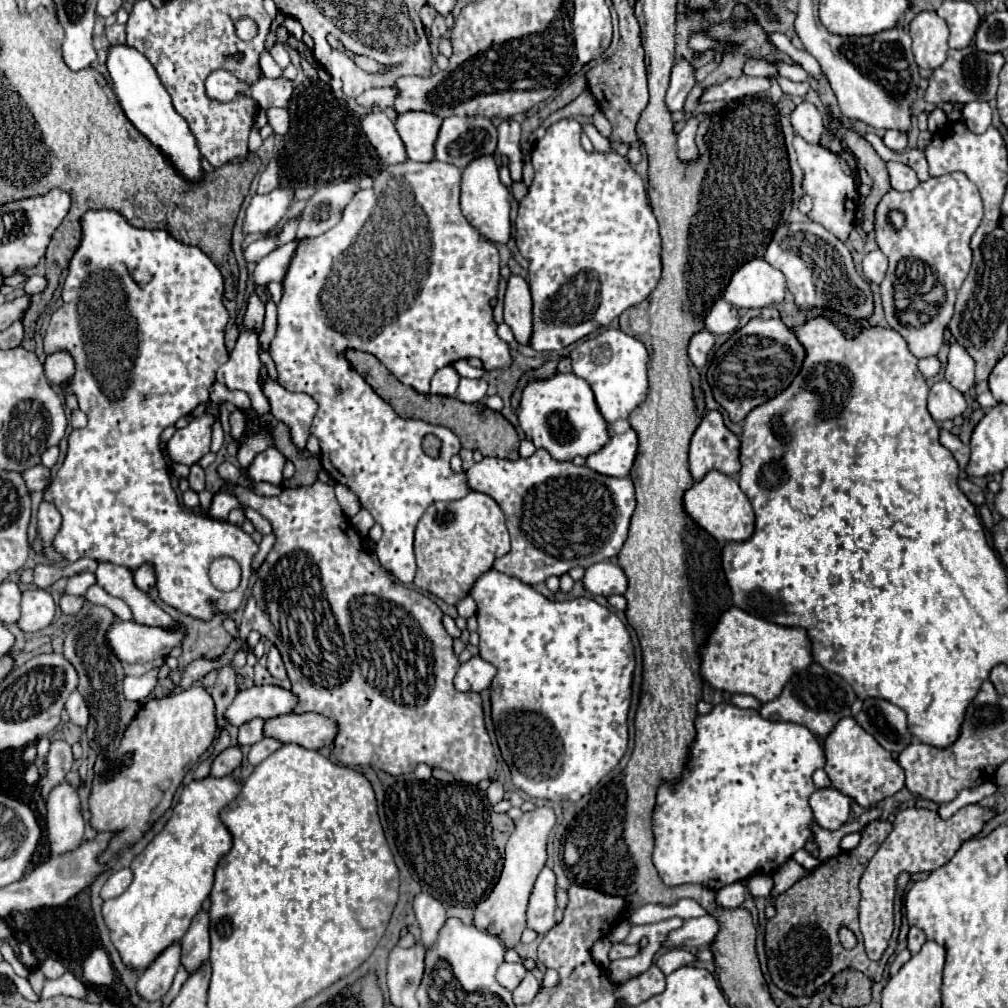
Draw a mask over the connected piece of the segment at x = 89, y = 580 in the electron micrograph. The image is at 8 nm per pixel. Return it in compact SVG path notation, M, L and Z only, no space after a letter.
M83 572L83 574L71 576L71 578L67 580L67 586L65 586L65 594L83 596L91 584L95 584L95 576L93 576L91 572Z

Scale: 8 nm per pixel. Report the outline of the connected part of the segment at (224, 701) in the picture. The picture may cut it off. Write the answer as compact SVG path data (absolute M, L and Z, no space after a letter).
M225 666L225 668L221 668L221 672L217 676L217 682L215 682L213 690L211 690L215 708L217 708L217 722L219 722L219 726L227 726L225 718L223 718L223 712L231 704L231 700L235 698L235 694L237 694L235 670L231 666Z

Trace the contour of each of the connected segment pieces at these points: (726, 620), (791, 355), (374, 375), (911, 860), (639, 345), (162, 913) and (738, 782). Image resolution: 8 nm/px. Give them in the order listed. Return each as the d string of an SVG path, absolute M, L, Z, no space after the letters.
M729 608L717 622L709 644L701 648L701 676L715 688L731 694L749 694L761 702L775 700L787 680L813 664L811 640L805 628L785 628Z
M753 318L713 354L707 382L713 388L715 400L729 412L729 418L733 422L743 422L753 408L781 394L793 382L803 360L805 348L781 320Z
M347 350L347 360L353 364L353 368L367 380L367 384L391 406L395 406L393 410L401 416L401 418L417 418L417 420L425 420L429 424L439 424L449 428L451 432L455 432L461 440L463 448L469 450L477 450L483 456L495 456L495 458L507 458L507 460L517 460L519 458L519 436L515 432L515 428L499 414L487 408L487 412L483 412L483 404L465 404L459 402L457 398L449 398L449 396L433 396L433 394L417 394L411 386L401 384L375 356L365 354L365 352L357 352L357 350Z
M979 804L965 806L947 820L943 820L937 812L931 812L925 808L907 808L895 816L893 832L879 846L877 854L871 858L859 882L859 890L861 890L859 928L865 940L867 956L871 960L881 958L893 934L893 896L895 896L897 874L899 872L909 872L909 874L933 872L945 866L961 848L961 844L965 844L975 834L979 834L993 816L997 816L993 808L983 808Z
M607 328L601 334L577 344L571 354L573 372L587 380L595 392L597 406L603 418L611 424L619 418L627 418L647 396L647 350L643 342L633 336L627 336L621 330Z
M207 776L205 780L187 784L179 796L179 802L173 808L169 822L131 862L133 882L129 884L129 888L121 896L103 902L103 920L109 928L113 946L121 954L121 960L127 968L135 972L147 970L165 948L183 938L193 916L201 910L201 904L209 896L213 886L217 860L221 860L221 856L229 852L229 832L225 832L225 826L221 824L219 812L221 808L225 808L225 804L229 804L229 800L233 800L233 796L237 796L237 788L239 784L231 776L225 776L225 780L213 780Z
M717 704L713 706L711 714L707 716L699 716L695 720L695 728L697 728L697 740L691 748L691 760L689 760L689 770L685 772L683 780L679 780L679 784L675 786L661 786L657 792L657 806L653 812L653 830L655 830L655 852L653 852L653 864L661 876L661 880L667 886L679 886L679 884L703 884L711 890L721 890L727 884L733 882L741 882L747 876L753 876L757 872L765 872L765 874L775 874L777 868L791 858L791 854L795 854L797 850L801 850L805 846L805 842L809 840L809 824L813 822L813 812L809 808L809 796L815 792L815 784L811 780L811 774L817 768L825 766L825 754L823 754L823 746L819 744L817 736L813 736L805 726L799 724L791 724L791 722L771 722L761 718L761 714L757 710L743 710L737 708L733 704Z

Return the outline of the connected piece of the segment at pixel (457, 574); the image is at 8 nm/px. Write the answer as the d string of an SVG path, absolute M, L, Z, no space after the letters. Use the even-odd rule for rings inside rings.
M469 492L455 502L433 502L415 530L415 586L447 604L457 604L469 594L473 582L493 566L493 560L505 556L505 552L509 552L509 532L505 516L491 496Z

